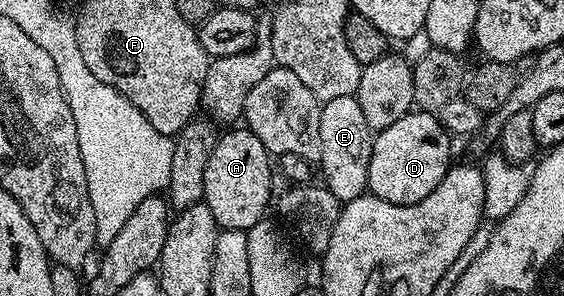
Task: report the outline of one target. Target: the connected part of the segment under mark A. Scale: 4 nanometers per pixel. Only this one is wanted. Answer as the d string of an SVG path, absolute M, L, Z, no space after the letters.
M234 126L223 131L214 143L204 170L204 203L212 210L219 229L236 228L245 230L256 226L266 215L266 207L271 207L270 174L272 156L267 152L264 142L245 126Z

